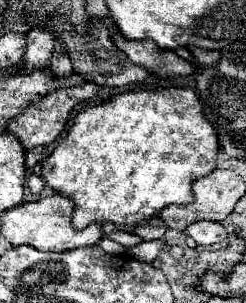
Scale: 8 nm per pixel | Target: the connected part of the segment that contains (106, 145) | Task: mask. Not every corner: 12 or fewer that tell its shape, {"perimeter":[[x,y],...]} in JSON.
{"perimeter":[[191,88],[82,108],[42,164],[72,228],[190,204],[218,138]]}

